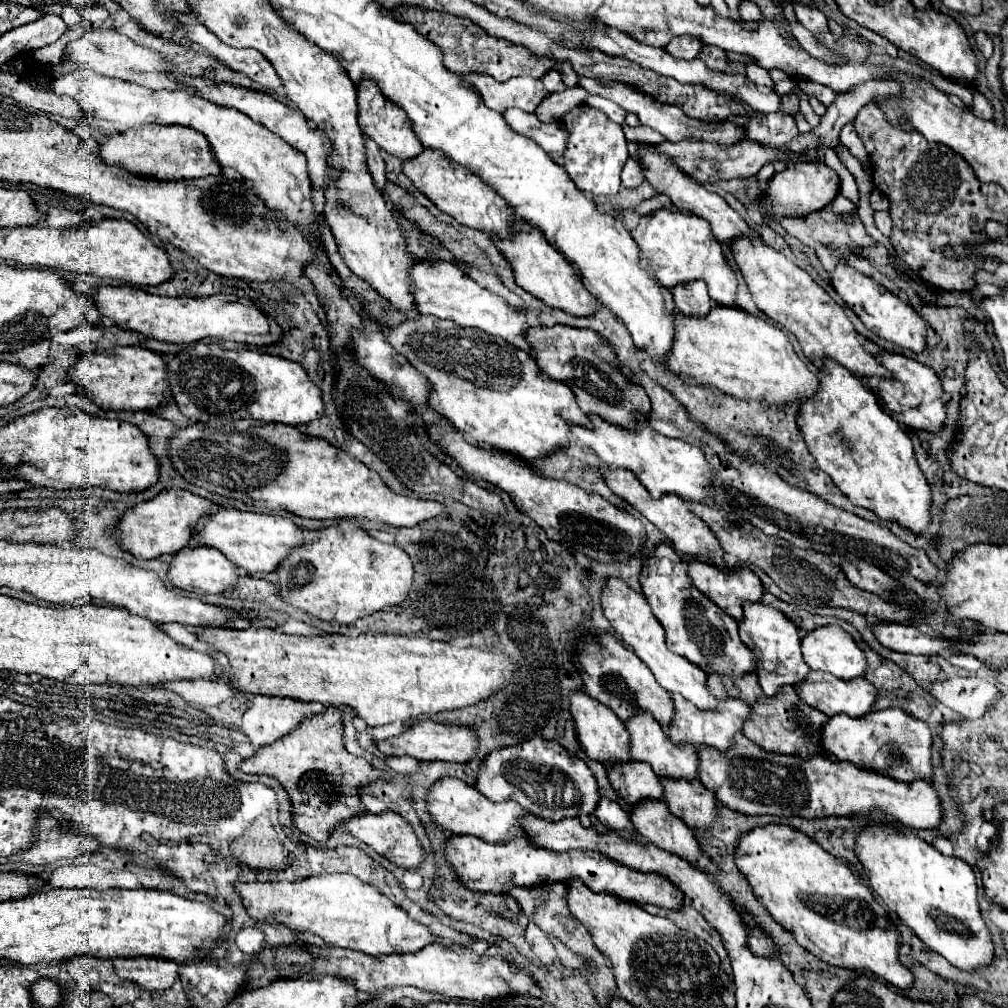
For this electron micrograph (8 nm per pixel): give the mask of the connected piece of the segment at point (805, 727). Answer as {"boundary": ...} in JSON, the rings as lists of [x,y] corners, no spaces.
{"boundary":[[[707,673],[707,687],[709,687],[709,693],[715,695],[717,699],[739,697],[741,701],[745,701],[749,705],[751,717],[749,717],[749,721],[743,723],[743,735],[749,741],[753,741],[755,745],[759,745],[761,749],[765,749],[769,753],[779,753],[779,755],[799,755],[803,759],[823,753],[819,735],[821,735],[821,725],[827,723],[829,717],[825,717],[817,709],[811,709],[809,705],[805,705],[797,697],[797,693],[791,685],[785,685],[781,689],[785,693],[767,697],[761,691],[755,673],[745,673],[743,677],[719,677],[719,673]]]}

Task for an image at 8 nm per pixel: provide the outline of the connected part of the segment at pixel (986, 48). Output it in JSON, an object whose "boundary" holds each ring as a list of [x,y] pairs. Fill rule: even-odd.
{"boundary":[[[983,31],[975,33],[975,43],[977,43],[977,49],[985,55],[985,59],[989,59],[989,57],[991,57],[991,53],[993,53],[993,43],[991,43],[989,35],[985,35]]]}

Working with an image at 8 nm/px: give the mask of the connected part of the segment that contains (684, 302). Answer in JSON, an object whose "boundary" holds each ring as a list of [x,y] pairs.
{"boundary":[[[689,281],[687,285],[675,285],[669,289],[677,309],[683,315],[705,315],[711,311],[711,297],[707,293],[707,285],[703,281]]]}

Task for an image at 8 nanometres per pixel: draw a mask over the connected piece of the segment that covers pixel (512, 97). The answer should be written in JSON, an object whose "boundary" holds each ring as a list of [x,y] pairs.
{"boundary":[[[465,73],[461,81],[467,81],[483,99],[491,111],[503,113],[509,107],[519,107],[533,113],[537,105],[551,93],[543,87],[539,79],[533,77],[513,77],[505,83],[487,77],[487,73]]]}

